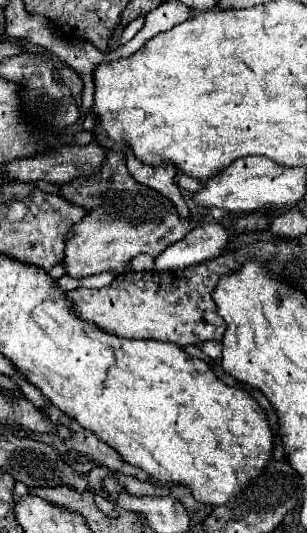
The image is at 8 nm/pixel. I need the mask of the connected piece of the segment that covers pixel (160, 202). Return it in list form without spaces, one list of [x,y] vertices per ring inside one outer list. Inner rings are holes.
[[[104,147],[106,157],[98,173],[80,175],[70,183],[60,185],[58,195],[86,211],[86,217],[76,223],[66,235],[64,269],[74,279],[84,279],[102,271],[124,273],[128,261],[140,253],[152,257],[160,255],[166,247],[180,241],[198,219],[180,219],[176,207],[160,193],[144,187],[132,179],[126,169],[126,155]]]

